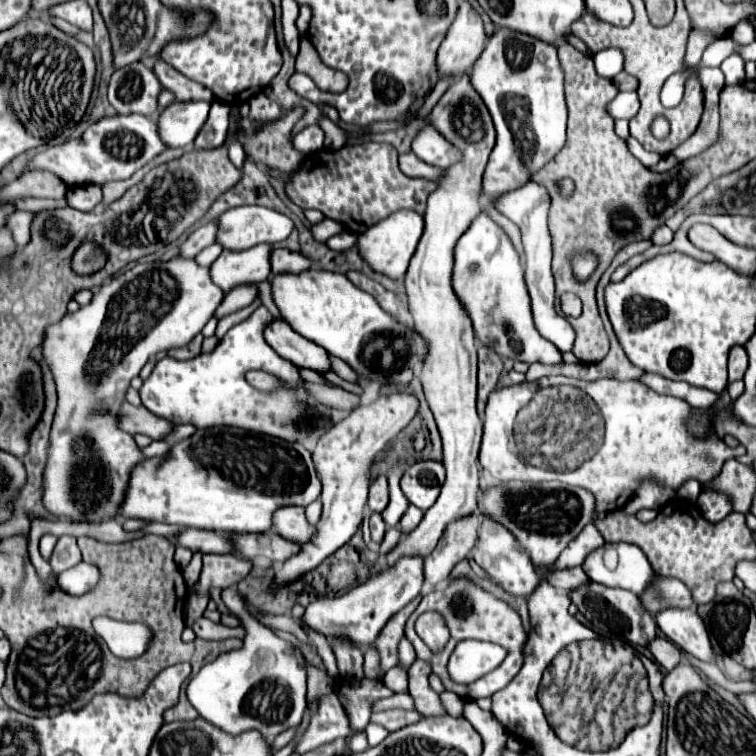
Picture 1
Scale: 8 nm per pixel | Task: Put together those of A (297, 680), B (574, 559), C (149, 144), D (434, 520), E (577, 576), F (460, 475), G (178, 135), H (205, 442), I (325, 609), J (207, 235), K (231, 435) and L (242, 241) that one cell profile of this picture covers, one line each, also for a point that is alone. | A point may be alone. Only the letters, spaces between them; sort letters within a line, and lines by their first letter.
A
B
C
D F
E
G
H K
I
J
L

